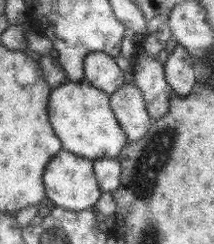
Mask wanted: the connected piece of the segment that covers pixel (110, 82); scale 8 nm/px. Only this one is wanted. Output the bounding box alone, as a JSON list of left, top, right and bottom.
[84,51,129,95]

